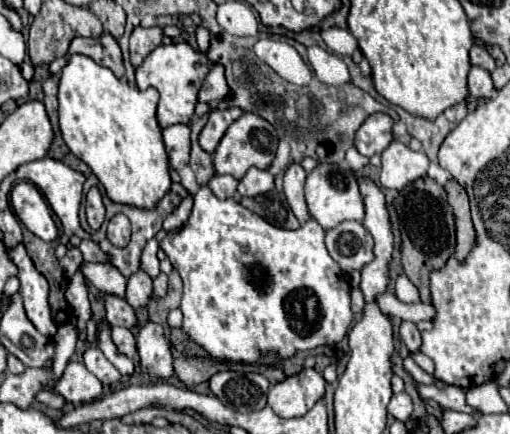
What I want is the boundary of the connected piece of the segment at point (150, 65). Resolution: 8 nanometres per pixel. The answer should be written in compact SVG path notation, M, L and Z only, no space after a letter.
M169 44L169 46L157 46L145 62L135 70L137 86L139 90L145 90L153 86L159 92L159 106L157 106L157 122L161 128L173 126L173 124L189 124L193 118L195 106L197 106L197 94L199 88L209 72L209 58L197 50L193 50L189 44Z

